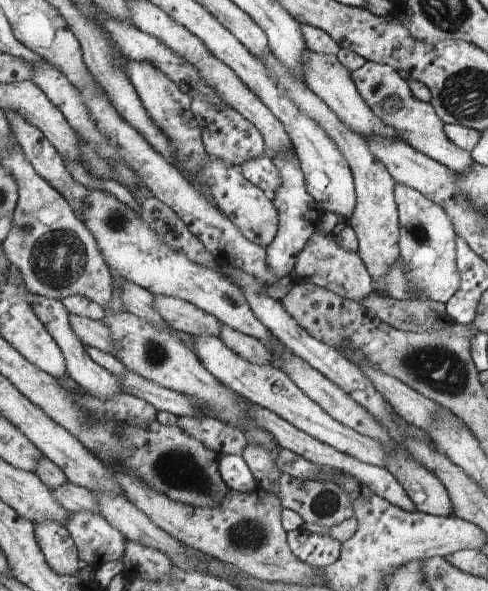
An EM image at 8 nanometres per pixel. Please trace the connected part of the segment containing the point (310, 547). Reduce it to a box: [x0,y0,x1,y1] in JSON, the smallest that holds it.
[287,527,341,569]

